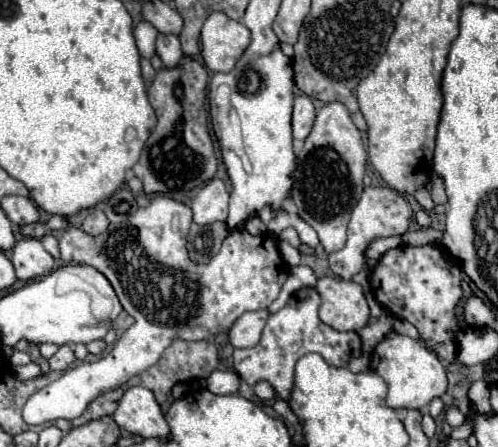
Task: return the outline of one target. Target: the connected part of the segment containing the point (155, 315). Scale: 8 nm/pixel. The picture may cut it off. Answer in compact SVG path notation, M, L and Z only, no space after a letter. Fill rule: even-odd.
M156 194L150 200L148 207L140 207L128 221L120 225L110 225L106 233L98 237L90 237L82 233L78 227L70 227L64 231L60 239L60 257L64 263L84 263L96 267L106 275L112 283L122 307L126 313L134 317L134 325L116 341L112 351L94 363L82 363L78 367L66 369L66 373L46 385L44 389L36 391L24 405L22 417L28 425L42 425L56 419L76 419L88 407L94 397L104 393L106 389L114 389L126 383L132 375L138 375L158 363L162 351L180 337L186 329L202 329L204 339L212 335L226 333L232 323L244 315L246 311L260 311L266 309L280 293L282 283L288 277L288 265L282 261L276 239L270 235L250 235L244 229L232 229L226 241L222 243L222 251L212 257L208 265L194 265L184 249L184 241L192 223L192 211L184 203L178 203L168 194Z

